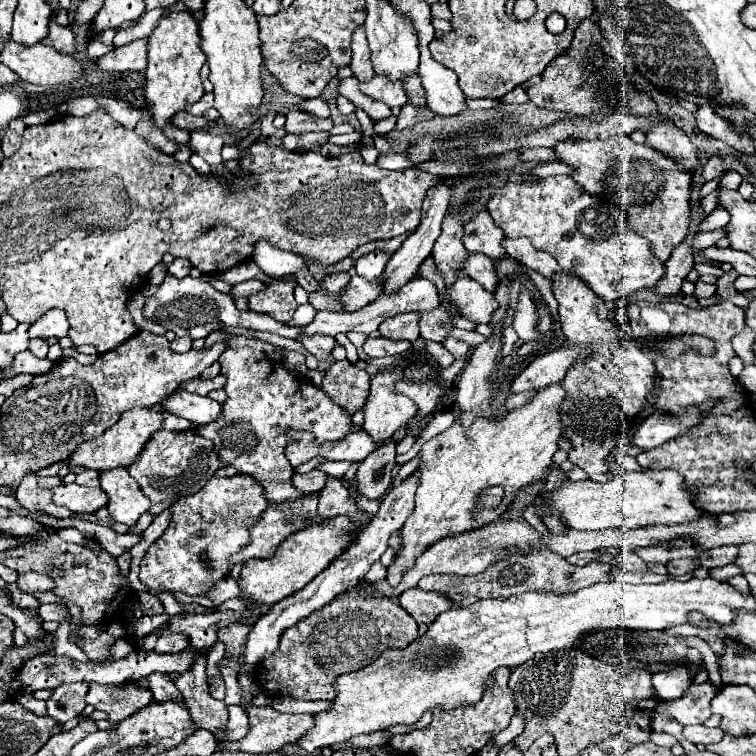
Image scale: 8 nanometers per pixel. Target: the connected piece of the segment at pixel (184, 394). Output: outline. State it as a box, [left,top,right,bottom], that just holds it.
[163,390,221,424]

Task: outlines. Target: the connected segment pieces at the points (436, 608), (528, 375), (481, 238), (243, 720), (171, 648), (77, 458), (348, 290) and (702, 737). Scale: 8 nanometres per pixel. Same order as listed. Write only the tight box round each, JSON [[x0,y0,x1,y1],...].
[[397,588,453,624],[511,348,587,394],[463,208,505,260],[215,706,249,740],[155,634,189,654],[71,408,163,472],[339,276,381,310],[683,726,723,744]]

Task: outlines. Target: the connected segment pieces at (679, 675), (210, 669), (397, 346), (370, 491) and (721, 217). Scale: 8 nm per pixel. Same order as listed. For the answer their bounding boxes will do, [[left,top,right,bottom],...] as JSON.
[[652,666,691,700],[207,640,227,678],[363,336,411,358],[357,428,403,498],[699,207,730,231]]

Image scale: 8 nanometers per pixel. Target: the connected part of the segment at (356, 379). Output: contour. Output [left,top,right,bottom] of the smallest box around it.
[323,359,369,412]

